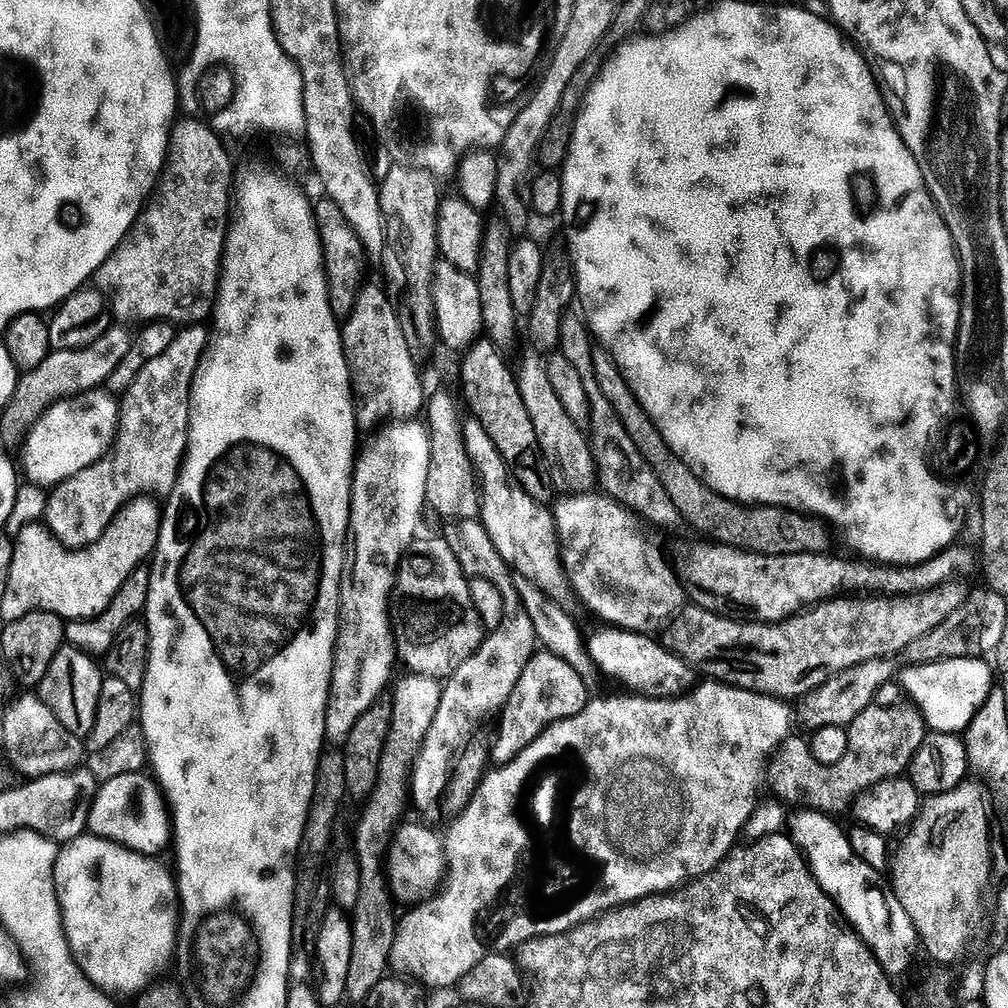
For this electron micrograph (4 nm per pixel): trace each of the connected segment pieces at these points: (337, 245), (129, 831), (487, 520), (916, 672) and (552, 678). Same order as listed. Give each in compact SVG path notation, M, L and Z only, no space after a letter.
M321 198L314 204L316 229L324 251L324 273L328 279L328 297L336 319L344 322L355 308L361 289L366 284L364 275L368 272L368 256L364 253L365 241L352 228L342 210L329 198Z
M144 772L122 774L122 778L110 778L97 787L87 831L93 836L153 858L159 857L159 852L167 844L169 847L174 840L168 801L160 791L159 783Z
M465 423L464 441L480 485L478 519L490 534L490 542L494 542L496 552L502 554L516 576L540 576L540 584L544 584L544 593L549 601L570 603L574 600L574 593L568 582L568 571L560 558L560 537L556 535L555 515L549 509L547 512L537 497L514 483L508 461L502 458L494 442L490 442L490 434L486 434L481 424Z
M948 659L942 663L909 665L899 673L898 680L921 711L927 727L939 735L965 733L979 710L989 703L992 686L994 690L996 684L993 667L985 659Z
M547 650L537 651L518 678L500 716L500 733L494 736L490 756L497 765L508 764L533 744L550 725L577 716L588 703L584 683L568 663Z

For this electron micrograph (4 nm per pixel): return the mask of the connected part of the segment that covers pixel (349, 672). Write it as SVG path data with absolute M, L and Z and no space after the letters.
M398 422L394 428L385 427L380 437L369 446L368 450L359 455L352 473L352 522L350 525L350 571L340 582L340 602L338 605L338 631L336 634L336 650L332 661L332 683L328 693L328 709L324 712L323 735L328 736L337 742L343 742L354 728L362 714L370 710L372 704L379 701L385 695L384 687L388 684L388 679L392 676L392 667L397 667L398 657L396 654L396 641L392 638L392 621L390 619L390 601L392 590L396 587L396 570L400 566L400 561L404 559L404 553L412 547L417 539L416 527L420 524L420 515L426 512L426 478L430 470L430 438L427 427L418 422Z

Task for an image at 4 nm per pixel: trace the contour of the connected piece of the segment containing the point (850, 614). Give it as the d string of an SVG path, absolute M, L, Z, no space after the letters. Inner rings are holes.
M953 578L945 584L939 584L937 588L930 588L925 592L915 592L912 596L890 596L887 594L881 595L879 598L837 598L829 600L826 604L818 604L815 608L809 608L800 613L798 616L792 616L785 620L783 624L765 624L763 622L751 622L752 624L743 624L740 620L728 620L727 615L721 614L715 610L709 610L704 606L692 606L687 610L681 611L663 629L662 644L669 652L676 653L685 663L692 668L705 672L705 677L711 678L713 681L722 684L731 684L737 688L745 688L748 692L760 692L763 696L775 696L785 702L791 701L791 696L795 698L803 698L808 693L814 691L818 686L825 684L831 676L838 674L842 670L846 670L850 666L858 666L862 662L870 662L874 658L896 658L900 653L905 652L907 648L914 642L918 642L918 638L922 638L922 634L930 634L930 630L934 630L934 626L938 626L942 622L946 622L946 618L950 618L950 614L954 614L954 610L958 610L958 606L962 606L962 602L966 602L970 591L969 585L959 584L959 579Z

